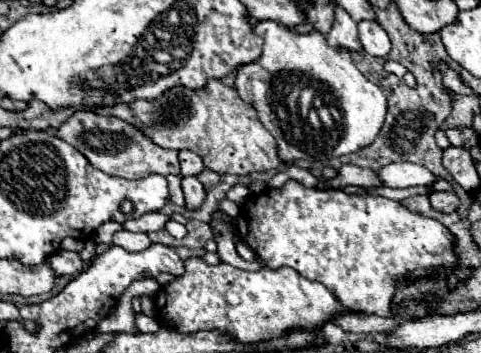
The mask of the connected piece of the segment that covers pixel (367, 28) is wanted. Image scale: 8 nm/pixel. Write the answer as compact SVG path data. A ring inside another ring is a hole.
M375 20L359 22L359 38L361 46L369 56L387 56L391 50L391 42L387 32Z

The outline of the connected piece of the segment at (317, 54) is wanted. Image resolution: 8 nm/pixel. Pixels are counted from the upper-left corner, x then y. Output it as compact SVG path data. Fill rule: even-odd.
M261 20L253 26L253 34L263 38L263 52L259 60L251 64L241 64L237 68L235 88L239 96L253 104L259 112L259 120L263 126L277 138L279 154L283 162L307 160L307 162L329 162L331 158L351 154L363 146L369 146L373 138L379 134L385 112L387 98L379 86L369 82L353 64L353 58L347 50L339 46L331 46L317 28L307 34L299 34L293 28L279 24L275 20ZM281 72L289 74L307 74L313 80L325 84L333 98L339 102L343 112L343 128L325 128L323 124L311 124L307 114L299 112L299 94L291 94L289 90L279 90L277 78Z

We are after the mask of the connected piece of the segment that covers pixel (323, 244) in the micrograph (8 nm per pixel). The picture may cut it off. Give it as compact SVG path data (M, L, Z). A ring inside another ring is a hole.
M287 180L287 184L279 190L265 190L249 196L237 216L237 230L241 240L255 250L265 266L289 266L301 276L325 284L335 292L341 306L351 312L389 316L391 298L399 278L423 276L443 266L455 266L455 258L451 254L453 236L441 222L413 214L399 202L387 198L347 196L343 190L305 188L293 180Z

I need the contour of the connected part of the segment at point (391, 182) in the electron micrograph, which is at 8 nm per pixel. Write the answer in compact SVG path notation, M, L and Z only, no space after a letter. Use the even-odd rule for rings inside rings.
M393 162L383 168L379 168L377 178L381 184L389 188L409 188L409 186L427 186L437 180L427 168L421 164L411 164L411 162Z

